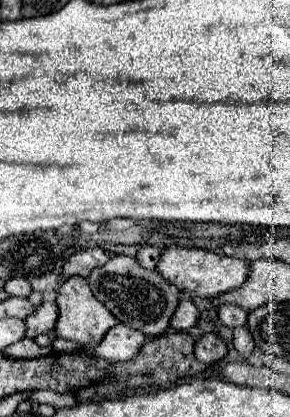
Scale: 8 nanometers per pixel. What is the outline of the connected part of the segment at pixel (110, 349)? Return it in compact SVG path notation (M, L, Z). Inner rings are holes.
M115 325L107 331L107 335L97 347L93 349L87 347L85 351L95 357L103 357L107 361L129 361L131 357L135 357L135 353L139 353L143 343L145 343L143 333L127 325Z

